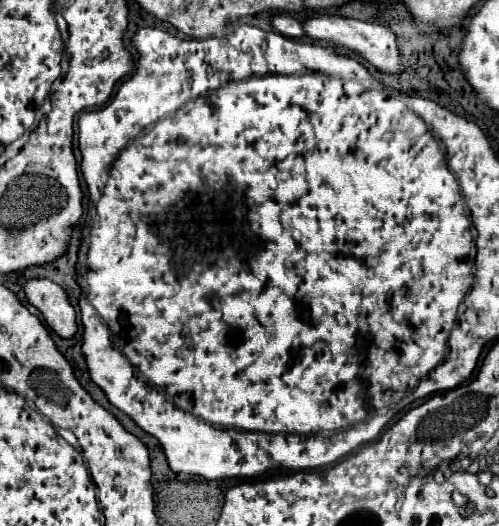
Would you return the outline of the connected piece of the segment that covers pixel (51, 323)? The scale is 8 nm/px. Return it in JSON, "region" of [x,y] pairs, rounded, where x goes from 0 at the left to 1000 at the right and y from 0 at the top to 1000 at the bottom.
{"region":[[[58,532],[50,540],[58,574],[82,589],[98,624],[106,624],[122,643],[146,643],[154,635],[154,593],[134,563],[134,555],[102,532]]]}

